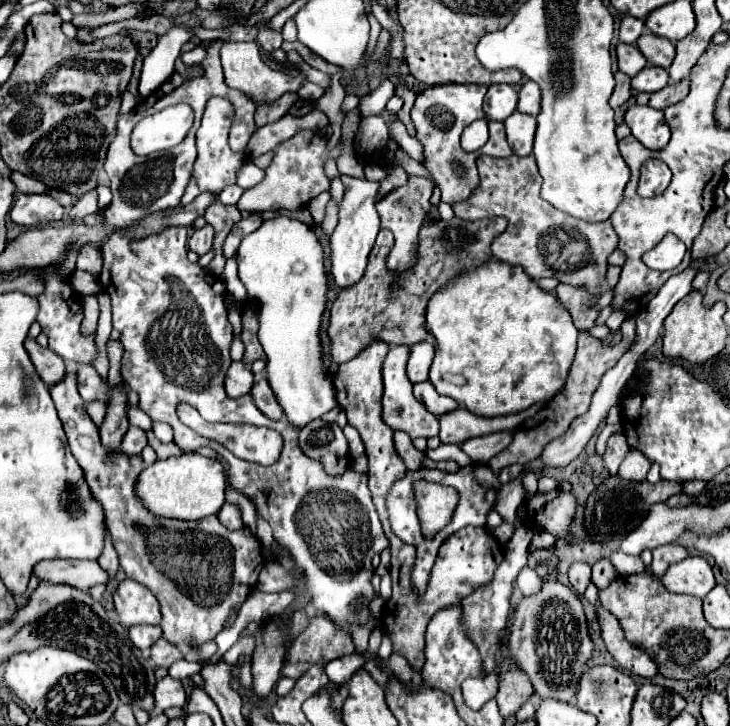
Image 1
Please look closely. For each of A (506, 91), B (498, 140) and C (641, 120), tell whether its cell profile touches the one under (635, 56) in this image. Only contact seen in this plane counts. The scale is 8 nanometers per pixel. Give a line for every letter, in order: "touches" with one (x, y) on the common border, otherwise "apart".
A: apart
B: apart
C: apart

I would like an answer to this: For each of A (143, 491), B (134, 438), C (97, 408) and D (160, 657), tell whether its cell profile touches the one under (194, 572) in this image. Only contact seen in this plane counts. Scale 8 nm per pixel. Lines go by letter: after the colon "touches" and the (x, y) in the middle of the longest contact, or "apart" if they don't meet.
A: touches (160, 516)
B: touches (127, 455)
C: touches (90, 416)
D: touches (173, 644)

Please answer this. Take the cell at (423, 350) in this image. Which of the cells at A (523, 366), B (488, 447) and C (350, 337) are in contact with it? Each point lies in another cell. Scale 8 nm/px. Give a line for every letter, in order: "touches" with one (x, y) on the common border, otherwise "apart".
A: touches (432, 358)
B: apart
C: touches (419, 342)

